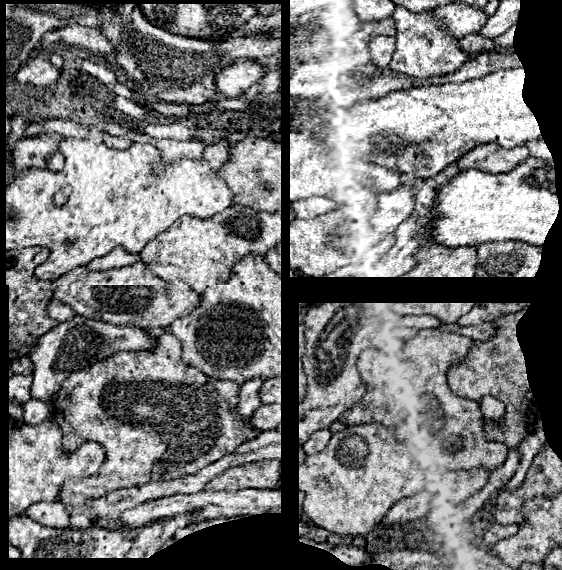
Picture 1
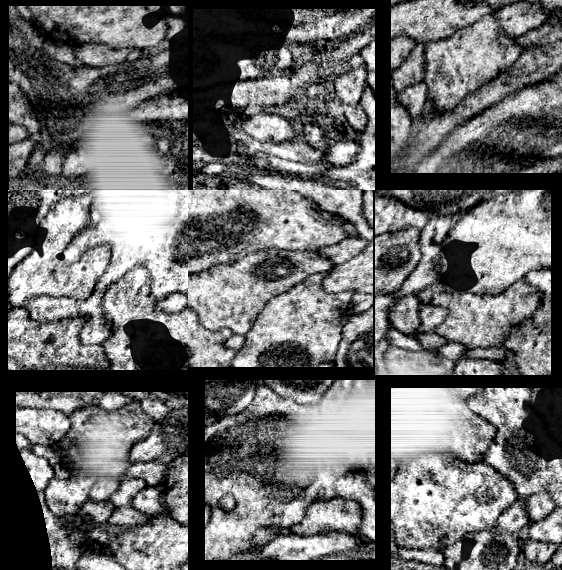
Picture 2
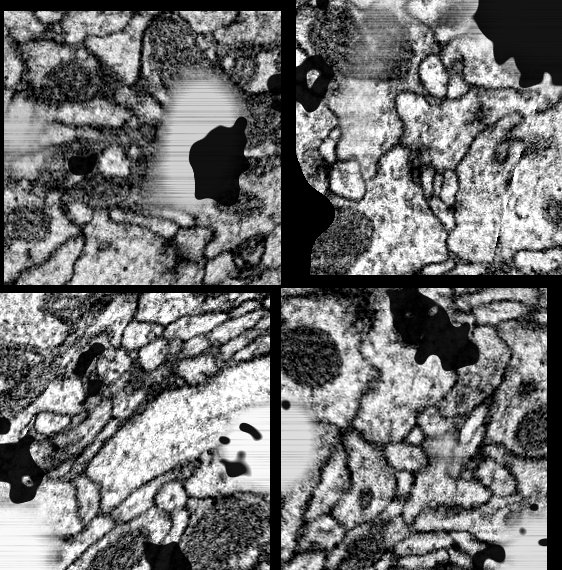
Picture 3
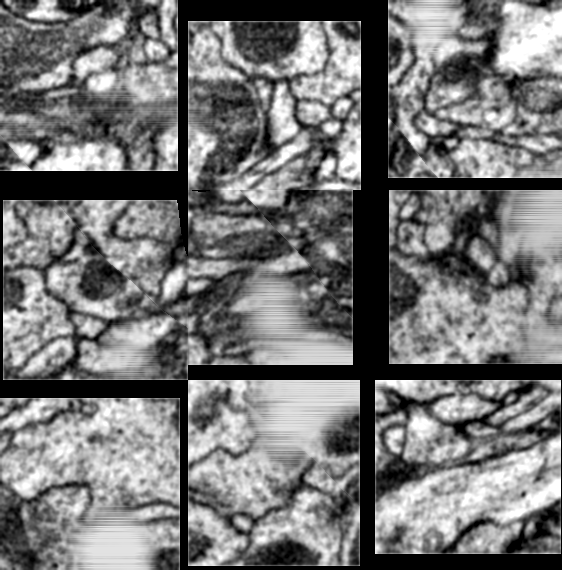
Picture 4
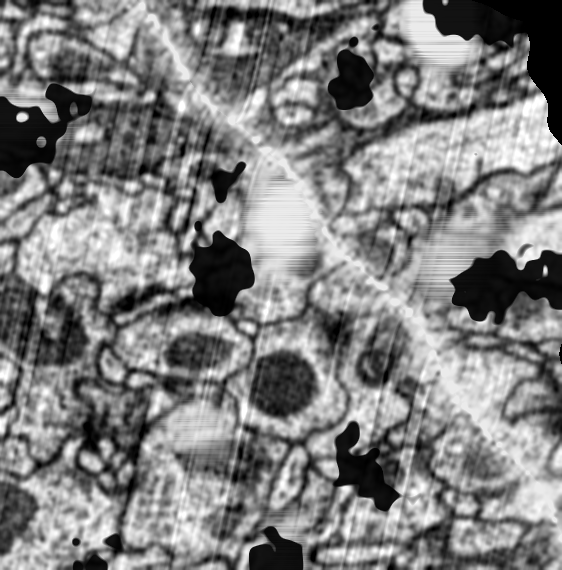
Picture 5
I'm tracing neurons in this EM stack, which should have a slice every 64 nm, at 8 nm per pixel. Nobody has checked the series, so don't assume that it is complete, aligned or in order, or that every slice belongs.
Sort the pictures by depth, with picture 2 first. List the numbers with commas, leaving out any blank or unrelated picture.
2, 1, 4, 5, 3

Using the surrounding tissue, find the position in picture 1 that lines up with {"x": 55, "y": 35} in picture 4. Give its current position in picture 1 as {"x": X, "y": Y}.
{"x": 200, "y": 53}

